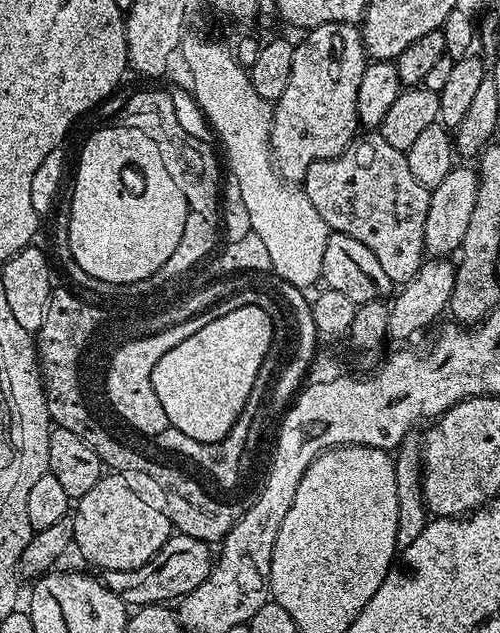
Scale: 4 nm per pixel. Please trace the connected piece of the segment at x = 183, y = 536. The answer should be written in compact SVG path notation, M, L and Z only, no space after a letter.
M174 532L167 539L167 543L159 547L157 554L147 559L147 563L143 563L143 567L106 569L99 579L112 593L119 595L126 607L173 603L199 588L213 572L215 553L209 549L212 548L208 541L200 541L186 533Z

